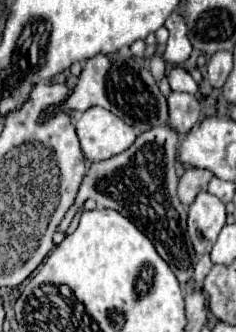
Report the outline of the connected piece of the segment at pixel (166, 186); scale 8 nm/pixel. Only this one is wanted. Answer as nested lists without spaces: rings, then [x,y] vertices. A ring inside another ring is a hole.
[[[168,125],[152,127],[152,131],[138,135],[134,145],[120,155],[90,163],[74,207],[84,203],[86,199],[94,199],[98,207],[114,209],[128,217],[154,243],[160,257],[168,263],[168,267],[184,287],[192,279],[196,255],[186,233],[188,207],[180,203],[176,193],[176,143],[178,135]]]

